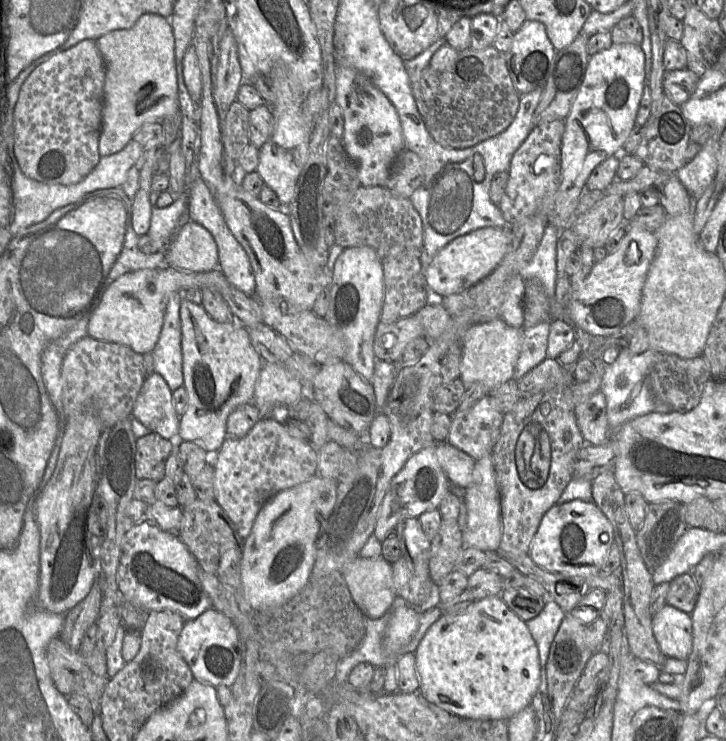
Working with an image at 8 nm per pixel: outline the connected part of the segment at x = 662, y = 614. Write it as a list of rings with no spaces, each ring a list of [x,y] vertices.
[[[665,604],[652,617],[652,631],[666,658],[687,659],[693,642],[691,614]]]

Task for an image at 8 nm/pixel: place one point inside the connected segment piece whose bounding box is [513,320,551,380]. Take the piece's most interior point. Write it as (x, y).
(533, 351)

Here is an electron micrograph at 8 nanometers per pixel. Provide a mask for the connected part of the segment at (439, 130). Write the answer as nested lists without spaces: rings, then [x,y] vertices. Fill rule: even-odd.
[[[493,45],[480,50],[469,47],[459,52],[455,61],[439,74],[438,91],[431,101],[424,101],[420,84],[420,75],[410,80],[418,110],[432,138],[445,148],[464,149],[499,135],[512,123],[519,109],[521,95],[513,85],[505,53],[499,52]]]

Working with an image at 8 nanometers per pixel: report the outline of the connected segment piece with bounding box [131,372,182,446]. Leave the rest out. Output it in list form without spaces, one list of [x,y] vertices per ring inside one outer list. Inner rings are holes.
[[[148,374],[136,398],[131,417],[151,432],[178,445],[179,417],[173,405],[172,391],[165,379],[157,374]]]

